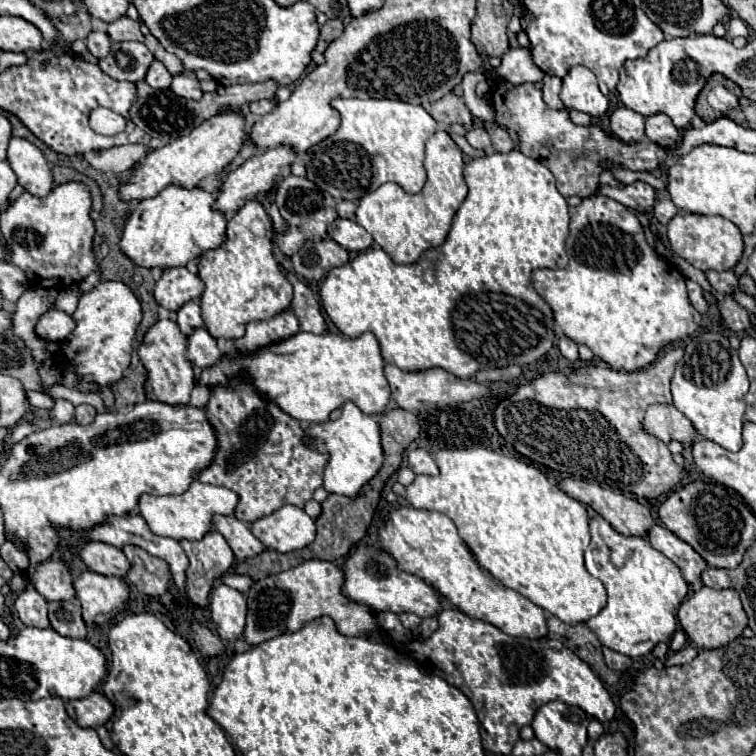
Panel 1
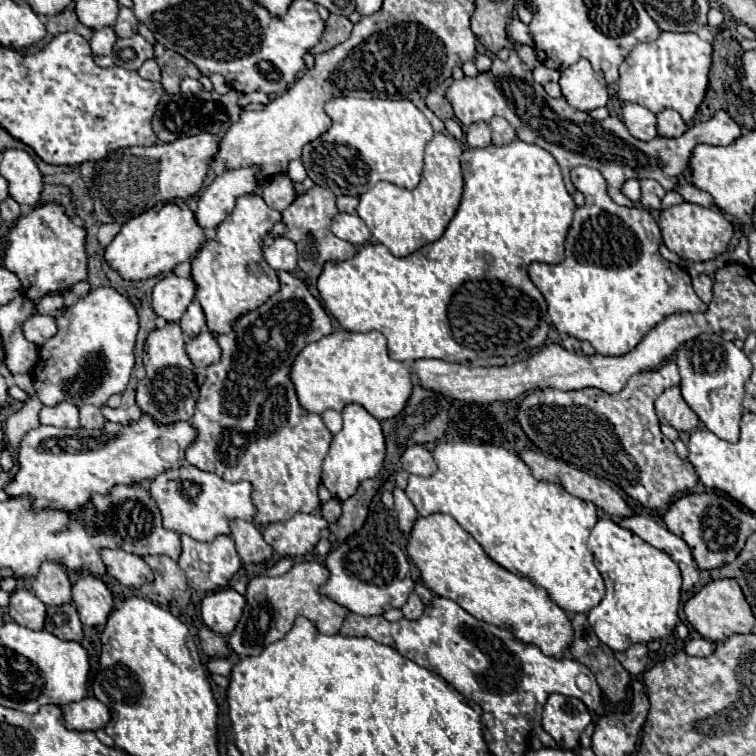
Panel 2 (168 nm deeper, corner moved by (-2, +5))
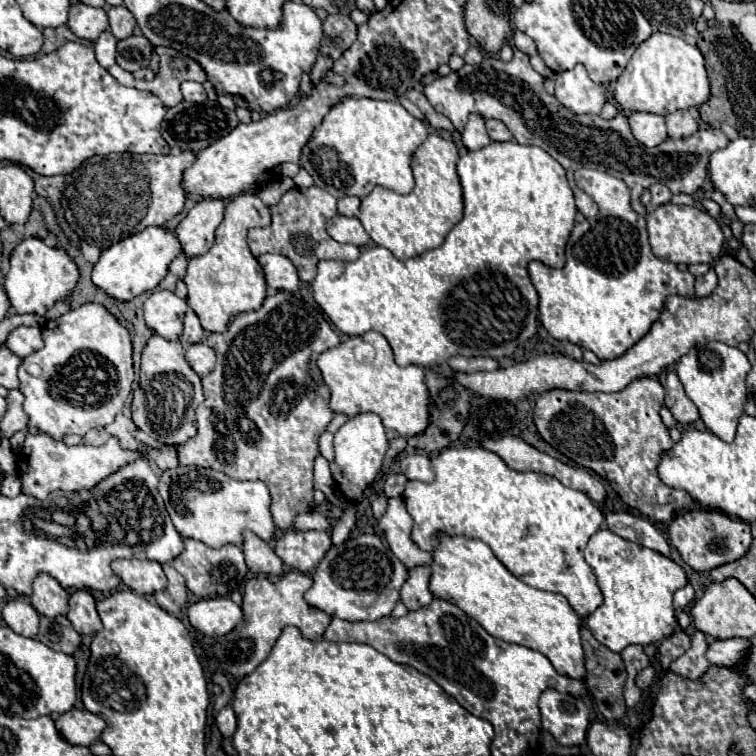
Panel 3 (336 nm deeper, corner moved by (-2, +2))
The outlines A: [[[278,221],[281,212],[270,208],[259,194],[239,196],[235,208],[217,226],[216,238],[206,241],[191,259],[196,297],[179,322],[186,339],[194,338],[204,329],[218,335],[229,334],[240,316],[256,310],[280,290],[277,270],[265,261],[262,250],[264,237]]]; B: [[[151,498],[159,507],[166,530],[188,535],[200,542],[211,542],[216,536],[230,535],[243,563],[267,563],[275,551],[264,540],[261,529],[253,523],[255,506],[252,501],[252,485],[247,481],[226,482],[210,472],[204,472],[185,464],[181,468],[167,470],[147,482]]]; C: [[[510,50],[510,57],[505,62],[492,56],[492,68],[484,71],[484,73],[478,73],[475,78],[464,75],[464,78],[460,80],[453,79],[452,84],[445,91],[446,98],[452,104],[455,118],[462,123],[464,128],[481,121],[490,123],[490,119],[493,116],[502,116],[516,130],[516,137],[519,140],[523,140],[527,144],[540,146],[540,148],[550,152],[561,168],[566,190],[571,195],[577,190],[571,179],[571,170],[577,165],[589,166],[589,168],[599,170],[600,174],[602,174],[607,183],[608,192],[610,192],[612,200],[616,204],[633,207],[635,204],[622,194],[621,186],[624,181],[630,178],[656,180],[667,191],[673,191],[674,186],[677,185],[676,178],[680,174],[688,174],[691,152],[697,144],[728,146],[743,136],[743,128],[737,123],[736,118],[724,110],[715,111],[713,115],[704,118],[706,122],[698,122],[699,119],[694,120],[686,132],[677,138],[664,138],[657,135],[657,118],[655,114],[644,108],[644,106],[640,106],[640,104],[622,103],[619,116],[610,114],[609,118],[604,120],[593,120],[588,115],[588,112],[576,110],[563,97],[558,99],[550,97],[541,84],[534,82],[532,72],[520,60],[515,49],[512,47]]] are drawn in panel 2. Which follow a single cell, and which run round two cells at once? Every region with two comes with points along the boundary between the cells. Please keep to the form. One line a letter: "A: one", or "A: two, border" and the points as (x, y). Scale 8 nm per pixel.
A: two, border (195, 298), (203, 311), (207, 328)
B: two, border (252, 521), (238, 517), (232, 518), (227, 523), (229, 534)
C: two, border (619, 115), (627, 131), (636, 138), (647, 141), (657, 135)

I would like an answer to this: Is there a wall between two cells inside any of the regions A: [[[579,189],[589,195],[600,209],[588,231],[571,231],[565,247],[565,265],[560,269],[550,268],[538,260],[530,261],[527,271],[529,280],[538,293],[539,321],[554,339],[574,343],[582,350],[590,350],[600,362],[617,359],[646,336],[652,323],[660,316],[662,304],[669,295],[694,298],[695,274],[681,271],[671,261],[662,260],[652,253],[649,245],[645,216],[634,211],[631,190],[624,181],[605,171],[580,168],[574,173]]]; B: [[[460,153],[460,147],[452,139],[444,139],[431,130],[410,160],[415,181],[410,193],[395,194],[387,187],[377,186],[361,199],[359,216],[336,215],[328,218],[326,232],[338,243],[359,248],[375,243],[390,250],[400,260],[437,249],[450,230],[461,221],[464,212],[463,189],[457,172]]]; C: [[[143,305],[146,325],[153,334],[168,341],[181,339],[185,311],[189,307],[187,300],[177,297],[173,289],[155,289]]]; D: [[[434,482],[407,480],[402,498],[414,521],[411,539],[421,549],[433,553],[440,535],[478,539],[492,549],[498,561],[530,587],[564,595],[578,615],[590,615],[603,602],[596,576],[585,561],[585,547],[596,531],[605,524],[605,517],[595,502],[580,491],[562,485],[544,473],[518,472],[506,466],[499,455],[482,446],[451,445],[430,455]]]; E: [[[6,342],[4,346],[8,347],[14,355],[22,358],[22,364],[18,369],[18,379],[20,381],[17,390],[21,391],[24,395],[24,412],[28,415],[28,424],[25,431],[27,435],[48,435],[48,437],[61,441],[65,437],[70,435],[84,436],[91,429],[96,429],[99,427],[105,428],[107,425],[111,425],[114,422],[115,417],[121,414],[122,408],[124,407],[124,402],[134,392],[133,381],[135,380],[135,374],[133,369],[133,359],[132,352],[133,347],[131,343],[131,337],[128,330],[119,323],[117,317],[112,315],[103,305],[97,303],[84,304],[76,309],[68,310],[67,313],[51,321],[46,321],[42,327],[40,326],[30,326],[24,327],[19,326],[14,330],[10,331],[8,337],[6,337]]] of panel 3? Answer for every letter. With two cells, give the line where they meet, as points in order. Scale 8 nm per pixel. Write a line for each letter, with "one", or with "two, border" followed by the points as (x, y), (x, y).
A: one
B: two, border (357, 217), (364, 230), (372, 242)
C: one
D: one
E: two, border (41, 327), (41, 340), (43, 344), (38, 350), (22, 358)

